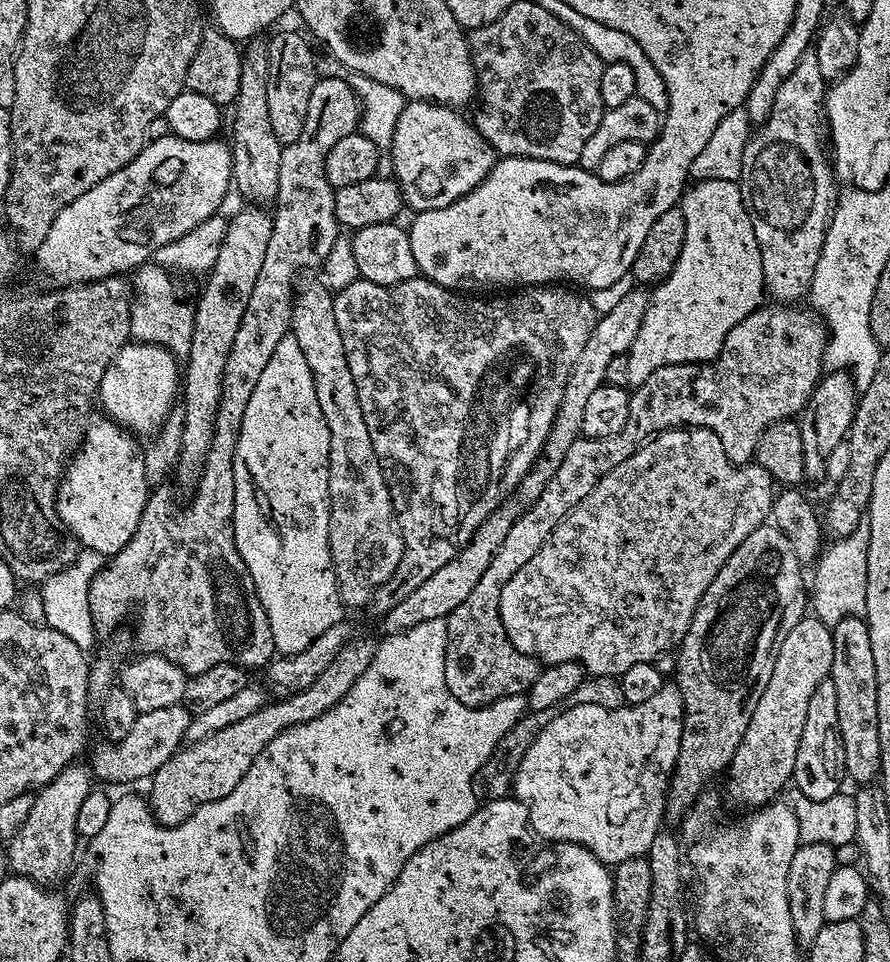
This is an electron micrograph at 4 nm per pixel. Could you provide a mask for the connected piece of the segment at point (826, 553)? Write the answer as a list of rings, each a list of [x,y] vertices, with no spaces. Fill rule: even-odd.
[[[861,519],[858,522],[858,526],[854,526],[854,530],[850,530],[850,534],[841,536],[839,538],[833,539],[831,541],[832,545],[825,547],[820,553],[819,559],[814,565],[814,571],[816,573],[813,576],[810,576],[810,608],[811,611],[816,615],[816,617],[824,624],[829,626],[842,622],[842,618],[847,616],[858,616],[863,617],[864,611],[866,610],[866,550],[870,546],[870,526],[868,525],[867,519]]]

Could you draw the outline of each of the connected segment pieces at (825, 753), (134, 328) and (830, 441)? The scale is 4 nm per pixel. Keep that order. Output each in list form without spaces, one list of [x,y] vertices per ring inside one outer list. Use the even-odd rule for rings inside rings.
[[[832,679],[818,682],[806,710],[806,726],[802,726],[802,738],[794,758],[791,783],[795,791],[812,800],[830,798],[839,793],[840,779],[845,779],[842,738],[838,730],[838,693],[834,690]],[[796,784],[796,787],[795,787]]]
[[[149,262],[135,269],[135,276],[136,281],[133,279],[130,284],[134,293],[130,310],[131,339],[167,348],[176,358],[187,357],[192,341],[193,305],[180,297],[179,290],[172,285],[173,277],[155,263]]]
[[[832,370],[821,375],[816,382],[816,388],[804,403],[800,411],[798,423],[802,430],[802,466],[805,481],[823,481],[826,477],[826,462],[833,452],[834,446],[845,443],[852,419],[856,413],[858,389],[851,375],[844,370]]]

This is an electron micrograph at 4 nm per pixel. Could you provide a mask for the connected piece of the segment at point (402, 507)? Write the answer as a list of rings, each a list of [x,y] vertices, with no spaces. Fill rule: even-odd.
[[[417,274],[413,280],[403,280],[394,286],[378,286],[369,280],[357,278],[353,284],[347,284],[333,295],[334,322],[338,324],[338,334],[342,336],[342,346],[350,374],[354,377],[354,386],[358,386],[362,418],[366,422],[374,454],[384,471],[392,510],[396,513],[396,526],[404,543],[404,553],[398,568],[394,574],[390,574],[390,578],[386,578],[386,582],[382,582],[382,586],[378,586],[378,590],[374,590],[371,611],[383,614],[398,606],[398,602],[418,590],[418,586],[422,586],[422,582],[426,582],[434,570],[442,570],[446,562],[454,559],[461,547],[471,540],[478,526],[486,522],[488,515],[515,493],[517,485],[544,451],[554,414],[558,412],[558,402],[562,400],[566,378],[570,378],[570,370],[574,370],[574,362],[578,362],[578,354],[582,354],[582,346],[586,346],[586,338],[590,338],[590,330],[594,330],[598,319],[595,306],[586,297],[579,296],[584,294],[576,292],[567,292],[564,286],[524,286],[507,294],[492,294],[489,300],[479,300],[472,296],[476,294],[461,294],[443,288]]]

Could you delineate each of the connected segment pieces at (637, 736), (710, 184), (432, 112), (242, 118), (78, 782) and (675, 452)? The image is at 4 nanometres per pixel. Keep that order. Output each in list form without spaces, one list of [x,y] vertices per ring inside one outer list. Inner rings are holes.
[[[666,682],[650,702],[641,704],[630,704],[618,708],[603,708],[602,706],[578,706],[573,704],[557,711],[554,722],[534,738],[530,750],[526,750],[526,758],[516,771],[516,777],[512,783],[512,792],[515,799],[520,800],[528,808],[528,817],[532,823],[532,830],[541,841],[570,842],[590,850],[590,854],[598,857],[603,864],[615,866],[626,862],[635,856],[647,856],[650,850],[650,842],[662,831],[665,823],[664,803],[668,801],[668,781],[672,772],[676,768],[676,759],[680,753],[680,743],[682,742],[682,726],[684,725],[684,707],[682,706],[682,694],[676,689],[675,683]]]
[[[697,180],[691,186],[685,187],[684,195],[680,197],[678,207],[682,218],[686,220],[686,238],[682,246],[682,254],[678,254],[678,262],[674,266],[672,273],[651,289],[650,303],[648,303],[645,308],[645,314],[641,320],[638,336],[634,338],[632,347],[629,348],[626,353],[628,365],[630,366],[628,383],[632,386],[641,384],[647,376],[654,374],[654,370],[658,370],[667,364],[698,364],[701,362],[715,361],[716,357],[720,354],[720,348],[724,344],[726,334],[730,334],[730,330],[734,330],[734,326],[738,326],[742,322],[742,318],[746,318],[746,314],[750,314],[756,308],[761,307],[763,300],[760,299],[765,299],[766,296],[758,238],[754,238],[754,226],[750,222],[750,214],[744,205],[739,183],[734,181]]]
[[[408,100],[402,114],[398,118],[398,126],[394,126],[392,139],[392,171],[397,184],[400,186],[400,195],[403,203],[412,207],[413,213],[426,210],[438,210],[450,206],[458,198],[462,198],[470,190],[474,190],[484,181],[486,174],[496,164],[498,153],[482,138],[476,129],[475,123],[460,117],[461,113],[446,104],[433,104],[430,100]]]
[[[256,38],[243,49],[242,78],[234,101],[236,117],[232,120],[232,184],[245,196],[245,201],[262,206],[273,203],[278,194],[279,138],[274,134],[268,117],[266,90],[268,89],[268,44]]]
[[[87,763],[67,764],[48,784],[32,796],[30,814],[22,830],[6,845],[9,869],[17,876],[29,876],[36,884],[56,886],[72,868],[78,837],[78,810],[94,790],[94,773]]]
[[[690,427],[670,428],[667,432],[651,437],[641,444],[634,454],[630,454],[626,462],[614,466],[610,474],[601,478],[594,486],[594,490],[590,490],[590,494],[586,494],[586,498],[582,498],[582,502],[578,502],[578,506],[574,506],[566,514],[566,518],[558,522],[558,526],[550,534],[548,541],[538,550],[538,554],[534,554],[534,558],[530,558],[530,562],[526,562],[526,566],[522,566],[518,574],[508,577],[500,595],[500,617],[510,642],[519,652],[539,660],[544,666],[558,662],[578,662],[589,677],[615,676],[619,678],[623,672],[630,670],[630,666],[651,664],[659,653],[673,651],[679,645],[680,639],[686,634],[694,618],[702,594],[706,594],[718,570],[726,566],[730,554],[738,550],[740,543],[750,538],[750,534],[754,534],[754,530],[758,530],[758,526],[769,519],[773,495],[772,475],[762,465],[755,462],[739,466],[732,464],[730,458],[726,458],[726,450],[722,450],[722,442],[718,434],[710,430]]]

